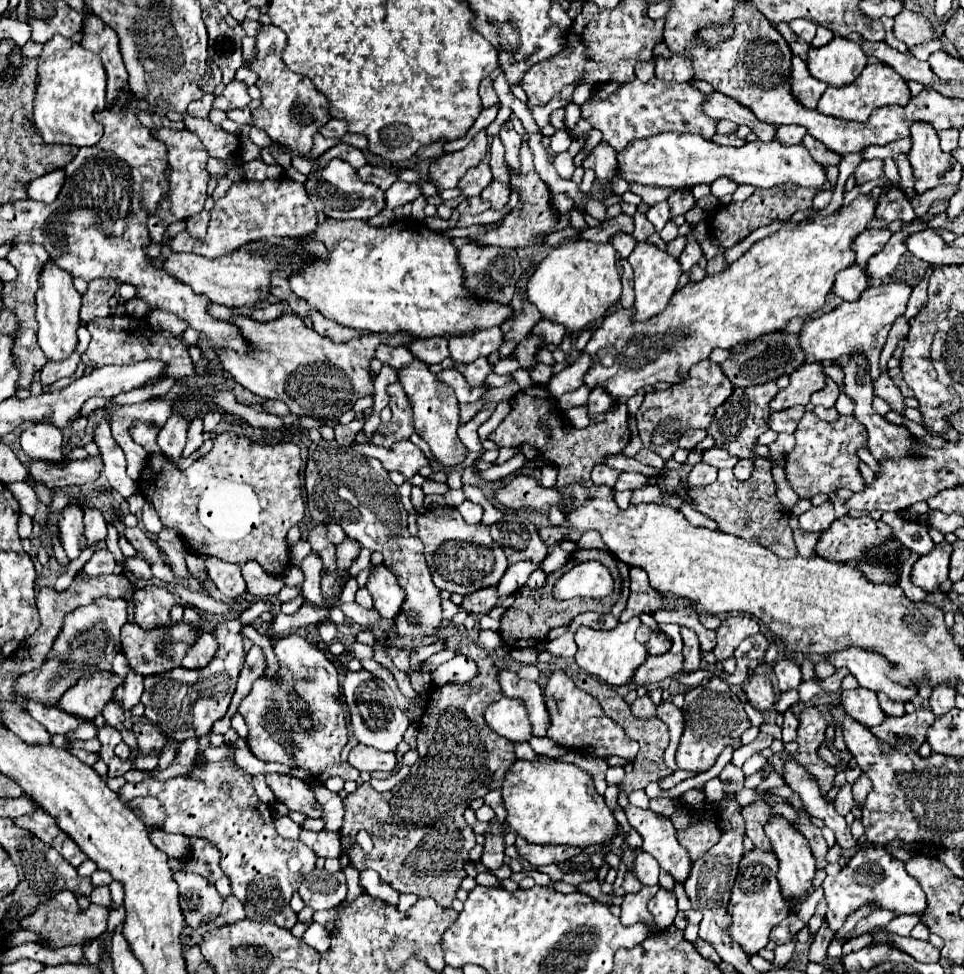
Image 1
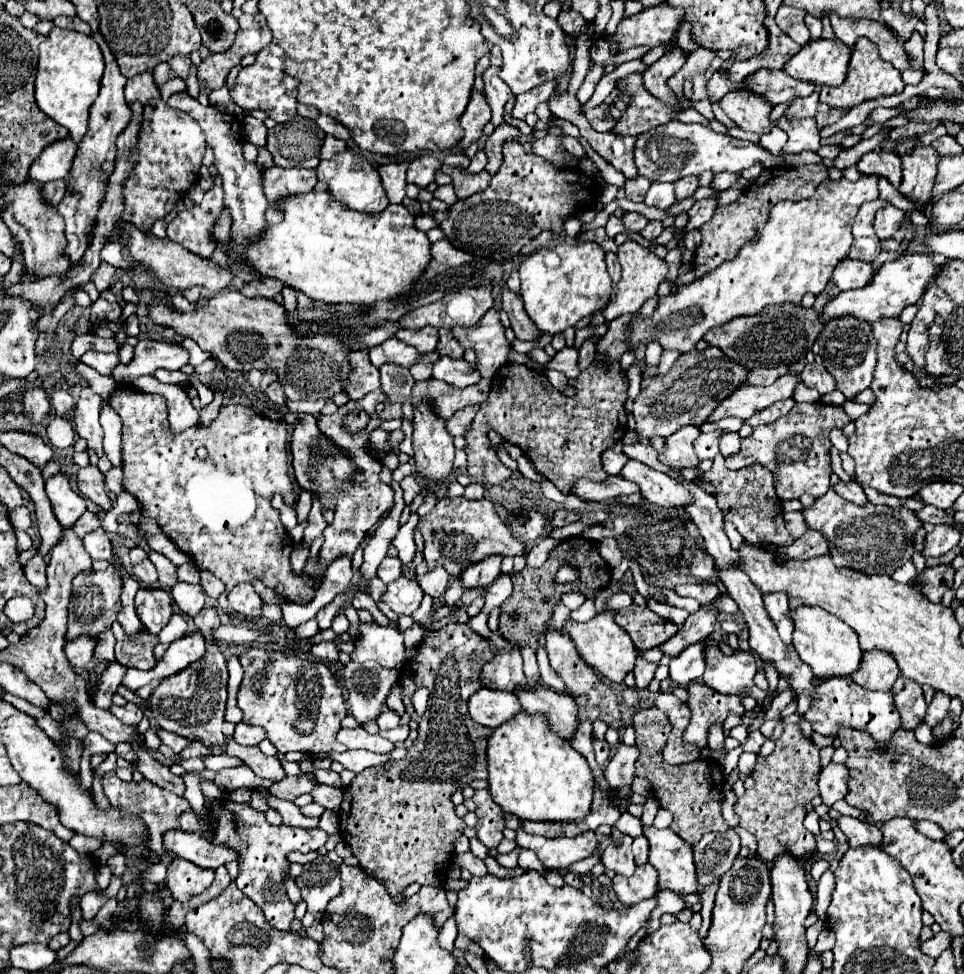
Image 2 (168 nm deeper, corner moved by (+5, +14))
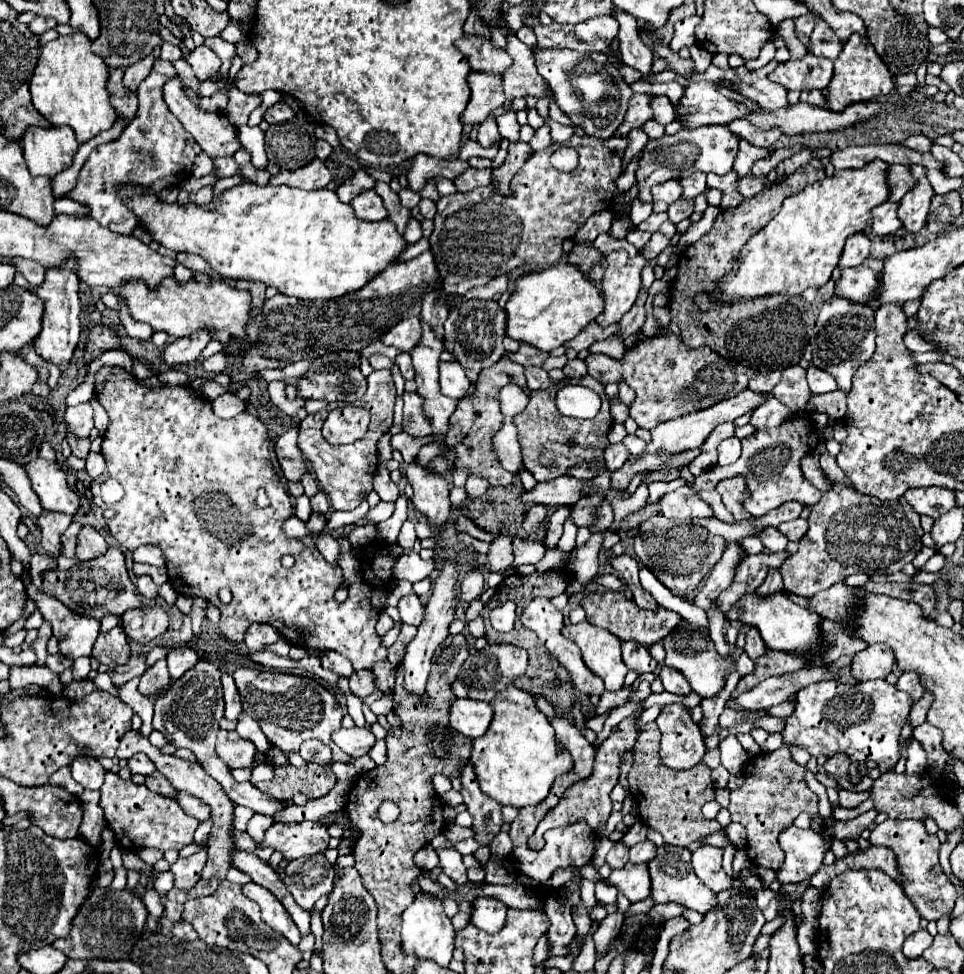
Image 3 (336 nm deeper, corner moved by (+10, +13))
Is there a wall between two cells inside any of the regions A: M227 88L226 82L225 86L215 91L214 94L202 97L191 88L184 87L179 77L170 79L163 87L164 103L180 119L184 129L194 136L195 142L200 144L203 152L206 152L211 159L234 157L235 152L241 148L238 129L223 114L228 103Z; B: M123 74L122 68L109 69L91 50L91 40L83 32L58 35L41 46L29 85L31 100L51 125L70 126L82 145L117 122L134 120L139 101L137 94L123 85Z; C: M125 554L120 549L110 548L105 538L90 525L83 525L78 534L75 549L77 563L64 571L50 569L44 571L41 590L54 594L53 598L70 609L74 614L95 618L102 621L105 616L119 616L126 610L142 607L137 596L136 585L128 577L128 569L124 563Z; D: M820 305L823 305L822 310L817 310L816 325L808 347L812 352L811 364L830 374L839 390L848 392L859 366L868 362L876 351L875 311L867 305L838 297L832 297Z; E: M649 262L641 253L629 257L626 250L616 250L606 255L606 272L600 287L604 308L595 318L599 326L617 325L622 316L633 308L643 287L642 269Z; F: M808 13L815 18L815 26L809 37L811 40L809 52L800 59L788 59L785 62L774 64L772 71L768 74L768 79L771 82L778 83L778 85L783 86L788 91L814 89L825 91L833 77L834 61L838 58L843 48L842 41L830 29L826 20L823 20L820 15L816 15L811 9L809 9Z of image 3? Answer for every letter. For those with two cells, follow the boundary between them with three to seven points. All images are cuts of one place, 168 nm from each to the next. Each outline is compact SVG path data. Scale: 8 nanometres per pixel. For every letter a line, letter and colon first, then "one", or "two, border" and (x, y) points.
A: two, border (184, 87), (186, 95), (197, 106), (206, 111), (219, 111), (222, 113)
B: two, border (109, 69), (105, 87), (108, 93), (108, 101), (113, 107), (118, 121)
C: two, border (109, 547), (104, 553), (94, 559), (78, 561)
D: one
E: one
F: two, border (809, 50), (811, 53), (827, 57), (833, 61)

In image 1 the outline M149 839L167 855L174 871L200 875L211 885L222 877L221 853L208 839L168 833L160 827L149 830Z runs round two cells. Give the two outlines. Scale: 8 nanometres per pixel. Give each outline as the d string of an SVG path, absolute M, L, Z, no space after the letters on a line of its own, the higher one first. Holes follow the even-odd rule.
M160 827L149 830L149 839L160 851L167 855L169 860L184 860L189 856L189 837L182 834L168 833Z
M189 837L189 856L184 860L173 860L173 870L200 875L214 885L223 875L220 867L221 853L208 839Z

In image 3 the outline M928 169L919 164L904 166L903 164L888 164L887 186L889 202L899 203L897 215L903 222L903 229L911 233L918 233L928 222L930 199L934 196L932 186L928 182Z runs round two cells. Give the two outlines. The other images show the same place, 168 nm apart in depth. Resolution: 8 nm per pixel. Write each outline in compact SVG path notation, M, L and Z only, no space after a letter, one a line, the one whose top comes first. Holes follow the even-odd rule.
M888 164L887 186L889 191L889 202L899 203L904 194L909 193L914 187L913 175L910 167L903 164Z
M913 164L910 166L910 171L915 181L914 187L899 201L897 215L903 222L903 229L918 233L928 222L930 199L934 193L926 178L928 169L919 164Z

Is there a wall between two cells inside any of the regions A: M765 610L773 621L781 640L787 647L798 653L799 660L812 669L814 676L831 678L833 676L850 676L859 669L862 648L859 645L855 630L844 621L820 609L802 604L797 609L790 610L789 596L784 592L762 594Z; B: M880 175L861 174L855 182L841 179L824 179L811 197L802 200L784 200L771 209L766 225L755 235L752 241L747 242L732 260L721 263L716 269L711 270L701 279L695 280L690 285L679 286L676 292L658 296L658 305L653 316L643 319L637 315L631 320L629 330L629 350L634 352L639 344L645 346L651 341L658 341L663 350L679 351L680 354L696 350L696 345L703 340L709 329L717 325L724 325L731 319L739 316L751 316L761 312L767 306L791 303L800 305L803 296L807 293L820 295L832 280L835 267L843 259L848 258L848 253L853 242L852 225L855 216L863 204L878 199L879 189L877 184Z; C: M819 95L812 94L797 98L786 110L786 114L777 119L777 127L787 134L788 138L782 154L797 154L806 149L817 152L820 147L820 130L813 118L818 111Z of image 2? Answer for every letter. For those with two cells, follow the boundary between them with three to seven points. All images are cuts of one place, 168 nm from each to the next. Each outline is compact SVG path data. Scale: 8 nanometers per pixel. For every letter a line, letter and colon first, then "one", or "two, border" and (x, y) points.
A: two, border (789, 609), (787, 617), (791, 621), (792, 647)
B: one
C: two, border (785, 114), (789, 117), (812, 118)

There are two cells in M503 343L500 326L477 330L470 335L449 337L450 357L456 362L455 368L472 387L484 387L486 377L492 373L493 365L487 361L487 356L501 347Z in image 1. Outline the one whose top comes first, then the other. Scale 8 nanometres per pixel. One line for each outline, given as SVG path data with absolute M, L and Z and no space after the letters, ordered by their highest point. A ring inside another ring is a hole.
M500 326L477 330L470 335L449 337L450 357L456 364L470 363L480 357L487 357L503 343Z
M480 357L470 363L456 364L455 368L472 387L484 387L486 377L493 371L493 365L487 361L487 357Z

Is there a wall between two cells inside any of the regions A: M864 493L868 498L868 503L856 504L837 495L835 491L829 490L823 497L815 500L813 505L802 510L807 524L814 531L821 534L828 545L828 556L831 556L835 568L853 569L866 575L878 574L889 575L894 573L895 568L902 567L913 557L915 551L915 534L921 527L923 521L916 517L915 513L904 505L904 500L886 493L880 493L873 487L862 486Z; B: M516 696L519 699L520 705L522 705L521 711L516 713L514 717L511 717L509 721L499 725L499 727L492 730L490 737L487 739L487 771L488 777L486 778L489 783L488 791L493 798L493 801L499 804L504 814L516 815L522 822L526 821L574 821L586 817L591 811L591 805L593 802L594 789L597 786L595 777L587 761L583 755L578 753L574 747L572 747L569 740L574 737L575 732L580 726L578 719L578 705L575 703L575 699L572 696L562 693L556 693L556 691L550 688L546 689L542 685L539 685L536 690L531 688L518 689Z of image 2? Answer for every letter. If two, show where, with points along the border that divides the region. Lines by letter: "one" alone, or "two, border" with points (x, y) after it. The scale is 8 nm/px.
A: two, border (868, 502), (872, 504), (886, 504), (888, 506), (903, 504)
B: two, border (522, 709), (524, 708), (530, 713), (543, 713), (549, 725), (560, 736), (568, 740)

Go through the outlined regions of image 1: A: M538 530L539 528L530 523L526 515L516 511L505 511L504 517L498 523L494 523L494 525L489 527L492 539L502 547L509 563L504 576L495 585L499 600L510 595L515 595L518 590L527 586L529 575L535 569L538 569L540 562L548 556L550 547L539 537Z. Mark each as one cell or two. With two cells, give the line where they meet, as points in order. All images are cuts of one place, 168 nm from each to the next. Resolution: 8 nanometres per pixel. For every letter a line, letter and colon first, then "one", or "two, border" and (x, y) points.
A: two, border (509, 564), (516, 561), (531, 561), (538, 564)

